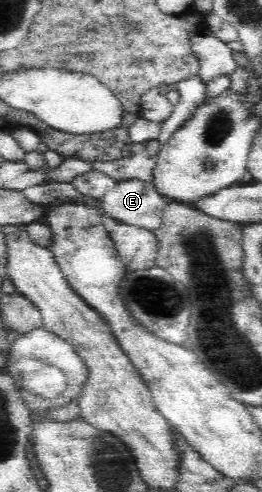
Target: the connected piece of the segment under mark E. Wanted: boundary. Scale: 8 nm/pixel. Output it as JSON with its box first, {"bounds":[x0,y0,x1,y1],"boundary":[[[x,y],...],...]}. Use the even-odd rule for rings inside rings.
{"bounds":[98,179,167,232],"boundary":[[[131,179],[119,181],[98,207],[104,217],[153,232],[162,226],[167,206],[150,181]]]}

